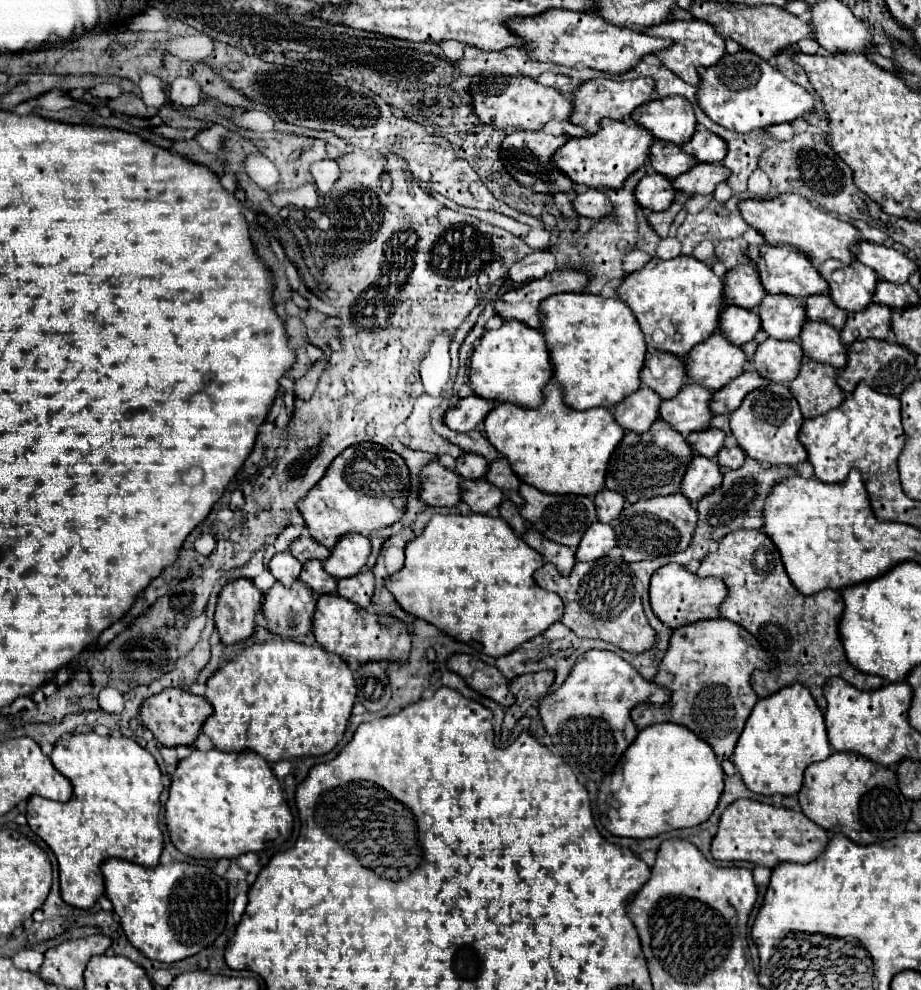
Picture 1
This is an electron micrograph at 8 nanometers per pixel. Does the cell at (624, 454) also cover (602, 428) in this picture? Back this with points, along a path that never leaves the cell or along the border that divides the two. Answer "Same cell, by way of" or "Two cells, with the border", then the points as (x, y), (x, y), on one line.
Two cells, with the border (605, 489), (605, 475), (610, 456), (624, 437), (625, 431)

